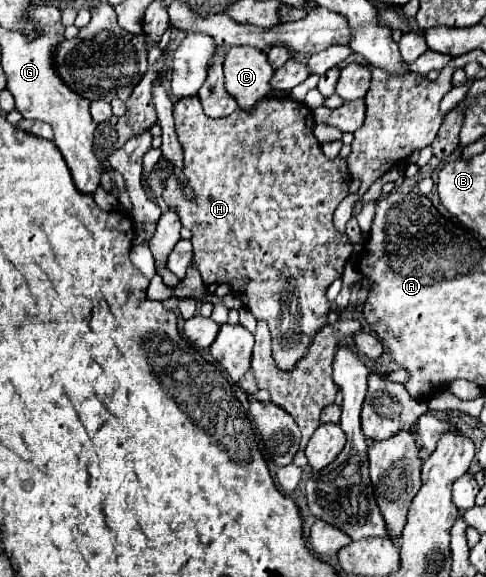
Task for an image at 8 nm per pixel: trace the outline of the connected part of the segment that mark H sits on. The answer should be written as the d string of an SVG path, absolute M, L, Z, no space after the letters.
M190 97L190 99L180 99L176 105L174 105L174 121L176 121L176 133L178 133L178 139L184 147L184 175L188 177L188 187L194 191L194 199L188 199L184 197L182 189L180 189L180 183L172 171L172 165L164 159L160 159L170 177L168 177L168 183L166 183L166 189L162 193L164 201L170 205L170 207L176 207L178 213L180 213L180 219L182 219L182 225L186 229L192 231L192 245L194 245L194 261L196 261L196 267L200 269L202 273L202 279L210 285L210 283L228 283L234 291L234 295L244 303L244 307L256 317L256 319L264 319L270 327L270 335L272 335L272 359L276 361L276 367L278 369L294 369L296 367L296 361L300 361L300 357L304 357L308 345L312 343L312 337L316 337L316 333L328 325L328 313L330 313L330 303L326 299L326 289L330 287L332 281L340 279L342 277L342 271L344 271L344 265L348 263L354 247L352 247L352 241L348 239L346 233L340 233L336 231L334 223L332 223L332 215L338 207L338 203L350 195L348 187L350 187L350 173L348 173L348 165L346 165L346 159L342 157L336 157L336 159L328 159L322 149L320 149L320 143L316 141L312 129L314 129L314 115L312 111L306 107L306 103L298 103L290 97L284 97L284 99L278 99L278 97L266 97L262 99L254 111L242 111L242 109L236 109L230 117L224 117L224 119L210 119L204 115L202 111L202 105L200 105L200 99L198 97Z

